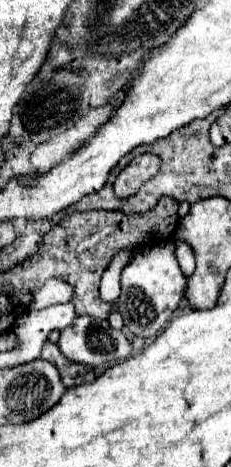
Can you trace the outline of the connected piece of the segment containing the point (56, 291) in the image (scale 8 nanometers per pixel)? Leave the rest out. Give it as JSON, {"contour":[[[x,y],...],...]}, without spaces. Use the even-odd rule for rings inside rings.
{"contour":[[[47,280],[47,284],[43,284],[43,288],[35,294],[31,308],[41,310],[41,308],[47,308],[51,304],[61,304],[67,300],[71,300],[71,286],[61,284],[61,280]]]}

